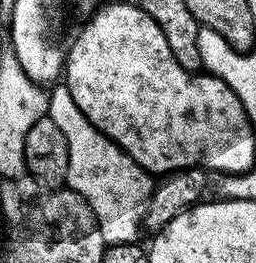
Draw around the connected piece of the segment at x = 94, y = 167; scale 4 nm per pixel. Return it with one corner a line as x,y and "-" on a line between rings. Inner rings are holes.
55,85
49,91
49,100
48,116
56,128
64,132
64,140
68,144
66,182
69,189
78,193
90,206
106,244
138,242
138,229
143,229
144,207
151,200
155,179
87,120
84,112
76,108
76,100
72,100
72,92
66,85

